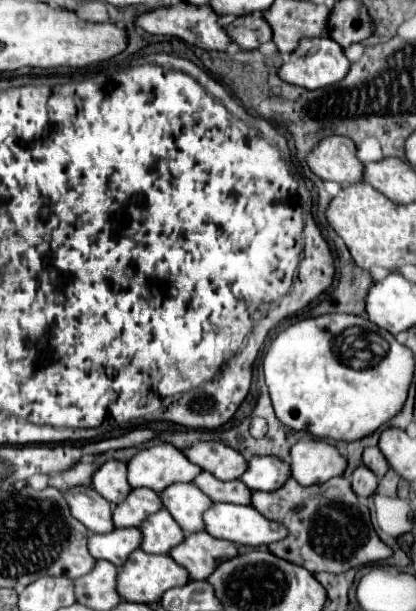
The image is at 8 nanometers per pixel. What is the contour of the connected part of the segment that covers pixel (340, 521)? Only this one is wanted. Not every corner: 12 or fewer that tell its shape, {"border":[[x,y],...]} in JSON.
{"border":[[290,477],[252,505],[288,529],[268,549],[310,573],[392,557],[350,481]]}

